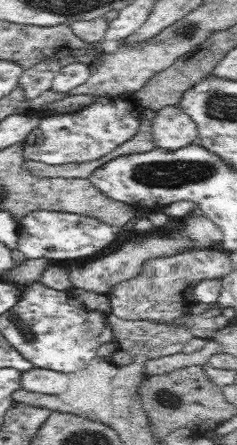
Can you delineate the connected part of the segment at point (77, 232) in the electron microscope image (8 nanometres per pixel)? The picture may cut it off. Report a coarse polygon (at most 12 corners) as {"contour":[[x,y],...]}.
{"contour":[[32,211],[18,224],[26,258],[83,261],[117,241],[114,226]]}

